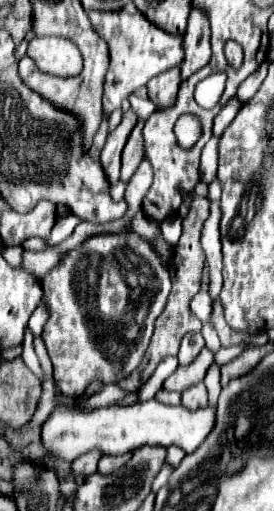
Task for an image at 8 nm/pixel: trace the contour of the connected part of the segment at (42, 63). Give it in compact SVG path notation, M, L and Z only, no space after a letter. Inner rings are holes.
M36 37L28 45L28 57L36 61L40 71L58 77L74 77L82 71L82 55L68 39Z

